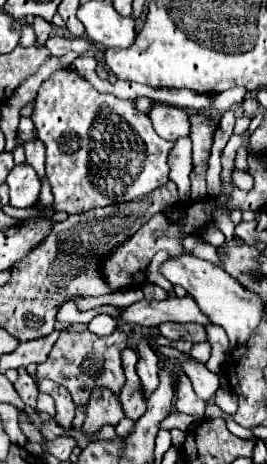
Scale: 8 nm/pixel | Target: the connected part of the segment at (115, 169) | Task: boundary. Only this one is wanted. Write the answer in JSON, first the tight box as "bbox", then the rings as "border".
{"bbox":[31,68,173,214],"border":[[[69,68],[57,70],[41,84],[31,120],[35,122],[39,140],[43,140],[47,146],[45,170],[53,188],[55,210],[77,214],[99,206],[127,202],[153,192],[169,180],[167,154],[173,148],[173,142],[163,140],[153,130],[149,116],[137,112],[131,100],[121,100],[113,94],[97,92],[87,80]]]}

